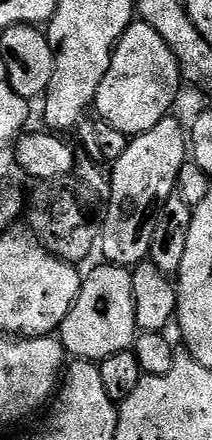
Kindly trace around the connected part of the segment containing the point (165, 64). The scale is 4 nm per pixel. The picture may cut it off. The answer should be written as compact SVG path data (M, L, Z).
M134 21L121 34L113 51L107 77L103 77L103 85L99 85L97 90L95 111L101 114L100 122L119 129L119 133L130 137L142 135L147 133L147 129L155 129L159 121L170 118L172 111L169 110L181 87L181 67L167 41L163 41L163 37L159 37L151 25Z

